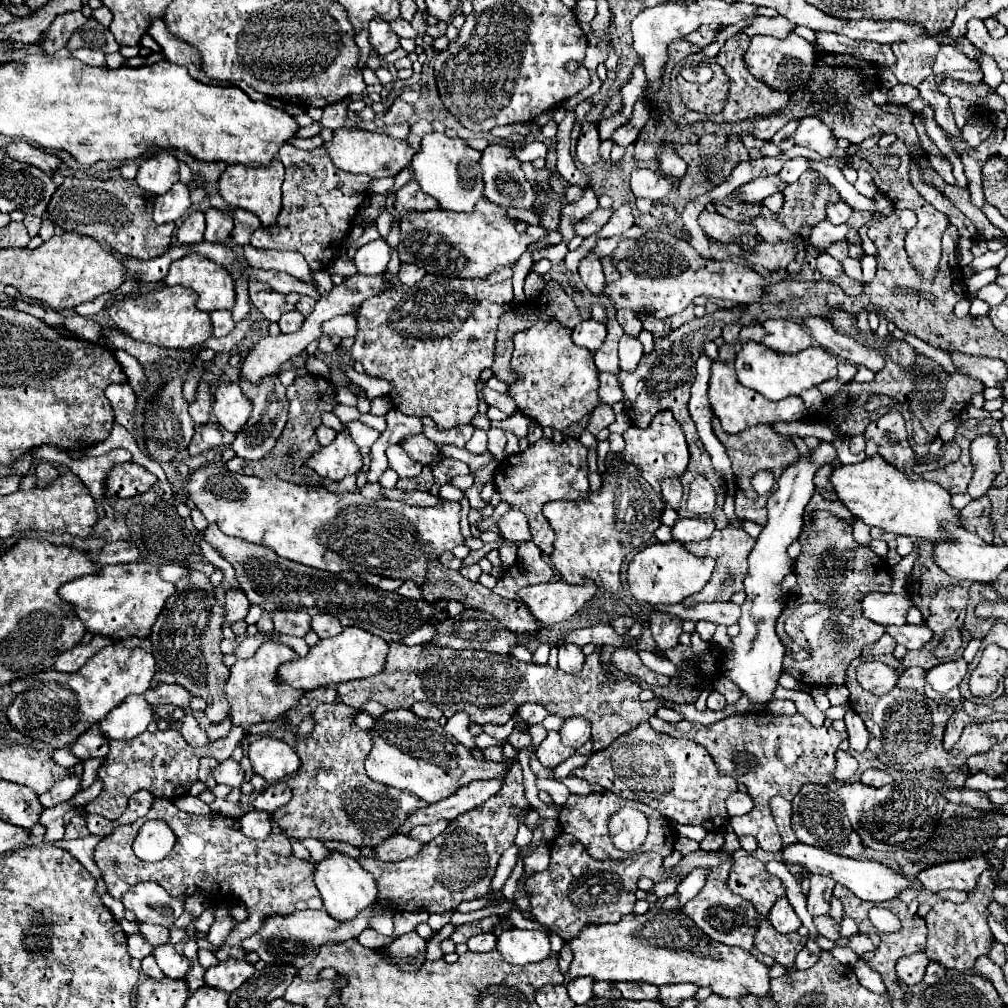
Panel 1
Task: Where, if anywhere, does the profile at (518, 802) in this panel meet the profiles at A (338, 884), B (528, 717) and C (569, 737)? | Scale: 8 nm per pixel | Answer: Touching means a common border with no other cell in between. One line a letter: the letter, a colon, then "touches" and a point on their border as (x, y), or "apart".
A: touches (374, 879)
B: apart
C: apart

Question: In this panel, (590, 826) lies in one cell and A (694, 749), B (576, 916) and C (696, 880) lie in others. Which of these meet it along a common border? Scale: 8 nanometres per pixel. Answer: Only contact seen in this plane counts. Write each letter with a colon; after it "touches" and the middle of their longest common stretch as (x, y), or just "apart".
A: touches (615, 793)
B: touches (580, 843)
C: apart

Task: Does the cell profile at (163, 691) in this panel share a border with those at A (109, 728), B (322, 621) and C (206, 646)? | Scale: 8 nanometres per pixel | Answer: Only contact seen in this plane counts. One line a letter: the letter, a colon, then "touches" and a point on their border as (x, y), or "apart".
A: touches (148, 701)
B: apart
C: touches (185, 688)

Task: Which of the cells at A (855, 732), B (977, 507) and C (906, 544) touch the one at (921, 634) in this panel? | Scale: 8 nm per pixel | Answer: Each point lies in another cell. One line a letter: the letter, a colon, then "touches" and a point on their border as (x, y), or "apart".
A: apart
B: apart
C: apart

